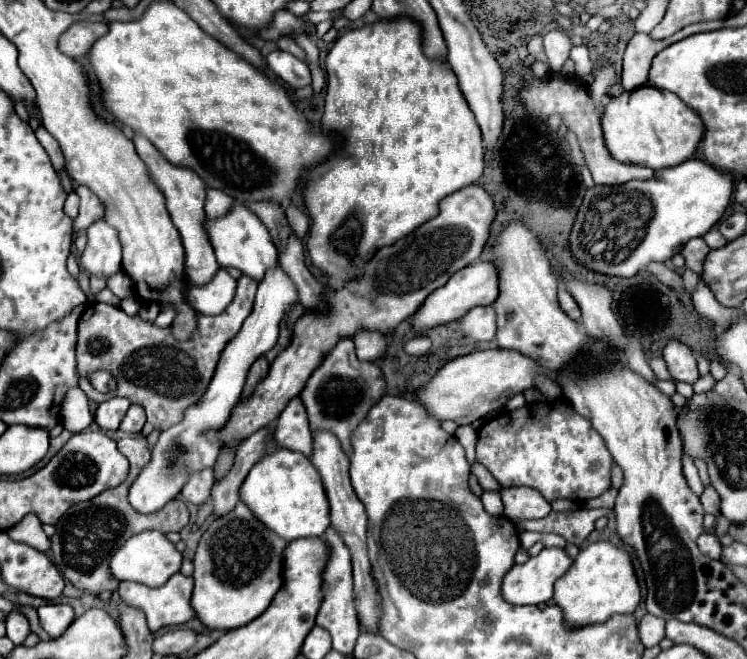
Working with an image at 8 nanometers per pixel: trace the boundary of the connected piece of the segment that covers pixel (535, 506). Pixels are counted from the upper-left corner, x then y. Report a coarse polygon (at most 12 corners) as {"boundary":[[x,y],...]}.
{"boundary":[[502,487],[504,517],[542,519],[550,503],[530,487]]}

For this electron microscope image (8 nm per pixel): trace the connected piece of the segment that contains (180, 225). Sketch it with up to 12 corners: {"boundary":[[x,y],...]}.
{"boundary":[[146,137],[136,153],[164,193],[186,249],[186,277],[218,271],[206,239],[206,181],[172,165]]}

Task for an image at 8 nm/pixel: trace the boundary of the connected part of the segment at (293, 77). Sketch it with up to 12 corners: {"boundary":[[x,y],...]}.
{"boundary":[[286,51],[266,57],[290,89],[310,85],[310,69]]}

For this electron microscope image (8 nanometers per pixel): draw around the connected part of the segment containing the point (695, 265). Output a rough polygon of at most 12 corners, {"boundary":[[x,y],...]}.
{"boundary":[[702,237],[690,239],[682,255],[686,267],[702,277],[710,247]]}

